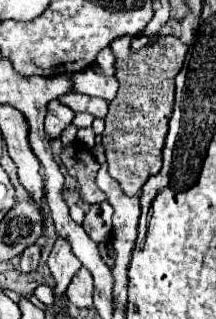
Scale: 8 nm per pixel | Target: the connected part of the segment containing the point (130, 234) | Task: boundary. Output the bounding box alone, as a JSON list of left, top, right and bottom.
[96,163,140,303]

